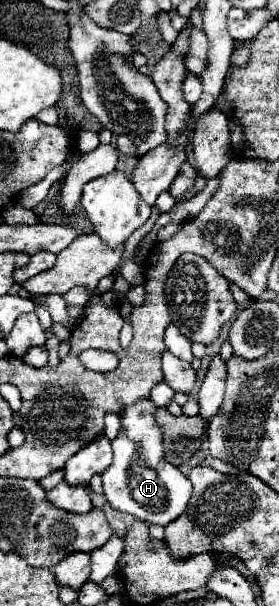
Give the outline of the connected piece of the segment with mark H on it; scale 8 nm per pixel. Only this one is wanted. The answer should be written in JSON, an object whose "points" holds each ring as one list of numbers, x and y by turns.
{"points":[[151,398,137,400,137,404,131,404,125,408,125,412,121,412,121,430,113,440,113,462,101,474,101,478,105,498,115,510,133,514,147,524,167,526,179,518,181,512,185,512,193,486,187,476,179,472,179,468,165,460,161,428,157,428,155,412,157,406,151,402]]}

